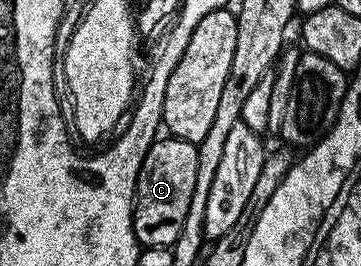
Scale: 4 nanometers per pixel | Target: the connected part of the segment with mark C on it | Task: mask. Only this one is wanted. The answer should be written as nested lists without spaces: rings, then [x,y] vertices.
[[[171,134],[157,138],[150,146],[136,179],[136,199],[132,202],[134,234],[144,248],[171,248],[182,234],[190,198],[194,198],[194,181],[198,178],[198,147]]]

